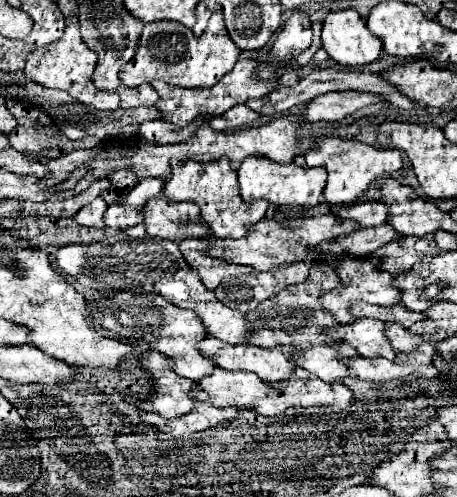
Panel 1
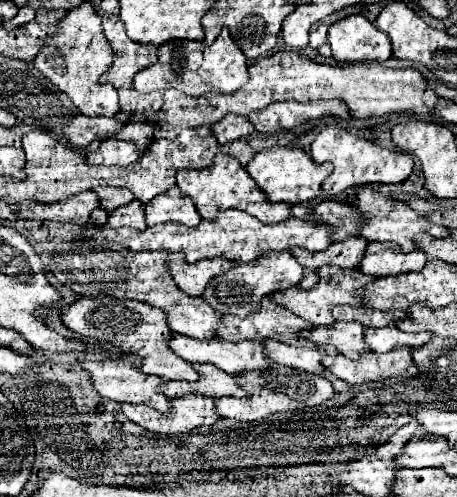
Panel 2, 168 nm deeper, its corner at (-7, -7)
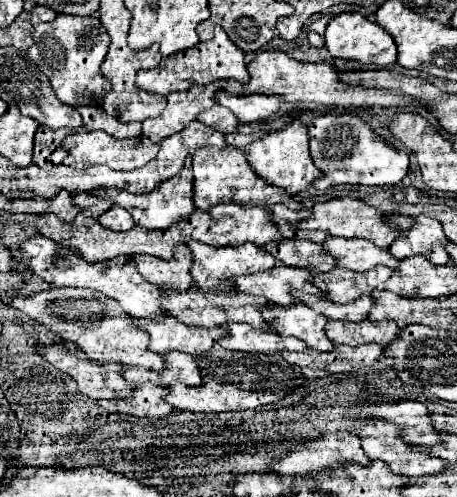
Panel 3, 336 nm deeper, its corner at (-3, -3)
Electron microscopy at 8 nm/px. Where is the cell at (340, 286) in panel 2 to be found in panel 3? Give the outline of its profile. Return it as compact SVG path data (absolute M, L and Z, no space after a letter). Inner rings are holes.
M273 266L267 272L239 276L239 280L233 280L233 286L239 292L263 294L267 304L291 306L291 304L295 304L291 292L295 292L295 290L303 290L307 294L315 294L315 296L323 298L323 294L309 282L309 278L313 278L315 274L317 272L303 270L303 268Z

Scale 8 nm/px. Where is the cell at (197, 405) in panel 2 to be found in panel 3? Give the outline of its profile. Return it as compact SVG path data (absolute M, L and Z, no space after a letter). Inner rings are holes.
M151 382L135 384L133 394L129 398L117 398L117 400L99 400L101 408L107 412L173 412L169 404L165 404L163 396L167 394L165 388L155 386Z

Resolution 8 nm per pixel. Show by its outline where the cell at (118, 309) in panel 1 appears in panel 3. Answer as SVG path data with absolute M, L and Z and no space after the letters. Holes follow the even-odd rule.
M49 284L43 292L35 296L25 298L3 298L5 304L21 310L37 324L43 324L47 330L55 332L61 342L75 344L79 350L87 354L93 362L117 362L117 364L133 364L143 366L147 370L159 370L163 368L163 356L151 352L147 348L147 334L139 332L135 324L131 324L131 316L119 310L119 304L111 300L109 296L103 296L103 292L85 290L85 288L59 288L55 284Z

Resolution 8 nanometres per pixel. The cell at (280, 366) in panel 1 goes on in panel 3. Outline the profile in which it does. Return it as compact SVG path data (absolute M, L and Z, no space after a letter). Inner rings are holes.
M167 316L161 322L147 320L147 318L135 318L135 326L139 330L145 330L151 336L149 348L157 354L163 354L169 350L181 350L187 354L203 354L211 350L213 344L225 336L221 328L217 330L219 334L213 336L213 328L187 326L171 316Z

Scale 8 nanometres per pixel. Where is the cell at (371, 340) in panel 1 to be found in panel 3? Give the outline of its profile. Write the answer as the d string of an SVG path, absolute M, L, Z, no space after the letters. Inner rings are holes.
M293 304L287 308L265 306L261 318L273 332L281 336L295 336L317 352L327 352L335 348L327 340L327 336L323 336L323 324L327 324L327 318L313 312L305 304Z

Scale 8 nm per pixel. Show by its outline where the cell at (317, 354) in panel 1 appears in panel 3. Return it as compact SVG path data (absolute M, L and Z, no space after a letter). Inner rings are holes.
M227 322L227 336L219 340L225 350L239 350L239 352L277 352L283 350L281 344L275 344L277 334L271 330L259 330L249 324Z

